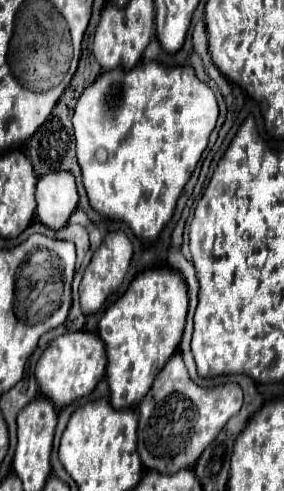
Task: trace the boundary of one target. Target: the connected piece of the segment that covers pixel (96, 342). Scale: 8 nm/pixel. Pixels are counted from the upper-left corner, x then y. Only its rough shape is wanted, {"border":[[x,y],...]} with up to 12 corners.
{"border":[[92,332],[52,340],[34,370],[58,410],[104,376],[104,342]]}

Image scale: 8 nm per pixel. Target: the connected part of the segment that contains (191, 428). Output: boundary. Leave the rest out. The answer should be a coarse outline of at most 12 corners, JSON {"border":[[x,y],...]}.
{"border":[[174,354],[138,408],[138,454],[192,468],[242,390],[200,388]]}

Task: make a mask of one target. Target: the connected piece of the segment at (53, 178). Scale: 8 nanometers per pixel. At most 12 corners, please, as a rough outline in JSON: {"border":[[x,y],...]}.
{"border":[[70,172],[38,178],[36,218],[60,230],[78,206]]}

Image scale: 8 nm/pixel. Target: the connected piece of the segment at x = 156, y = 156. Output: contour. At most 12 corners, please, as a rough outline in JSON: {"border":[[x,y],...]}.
{"border":[[194,68],[104,72],[74,108],[92,210],[156,240],[218,120]]}

